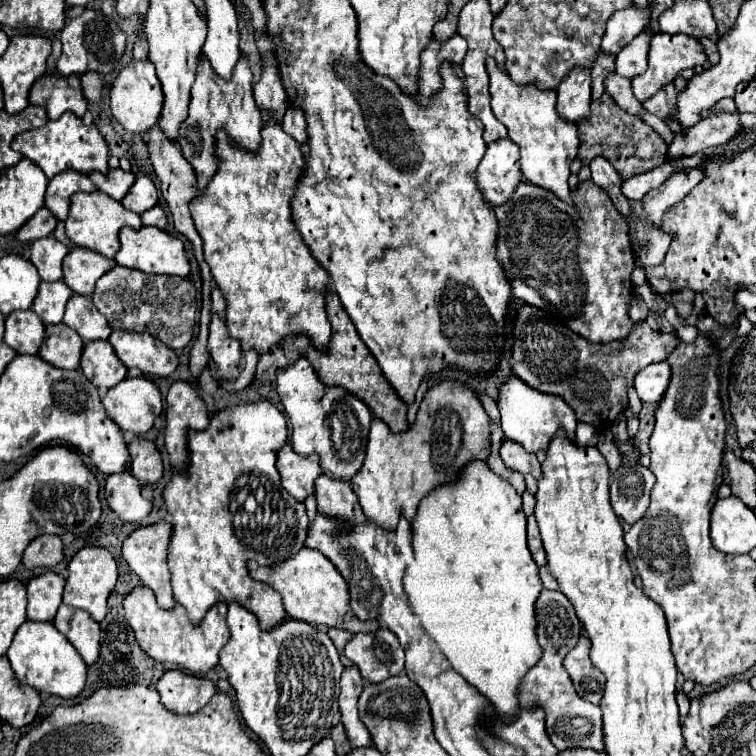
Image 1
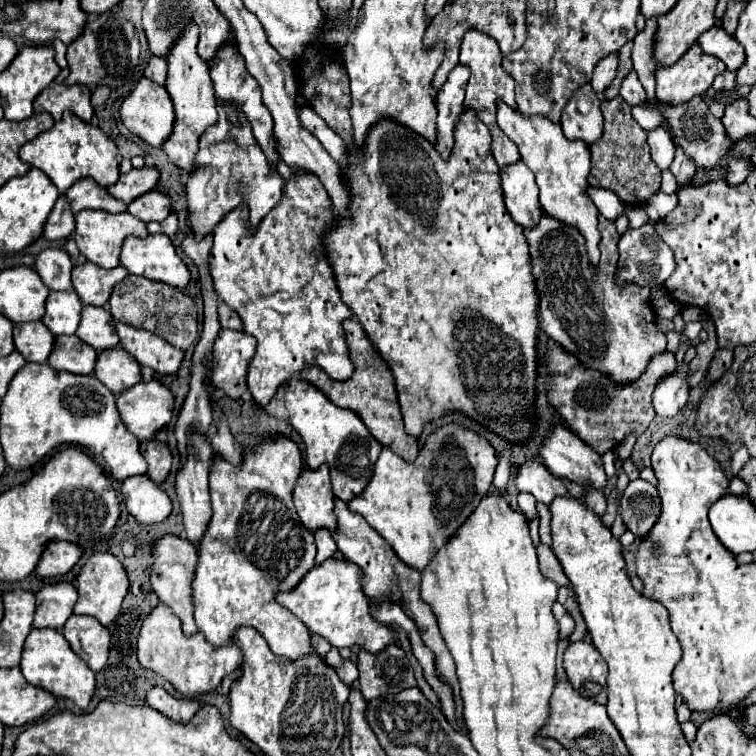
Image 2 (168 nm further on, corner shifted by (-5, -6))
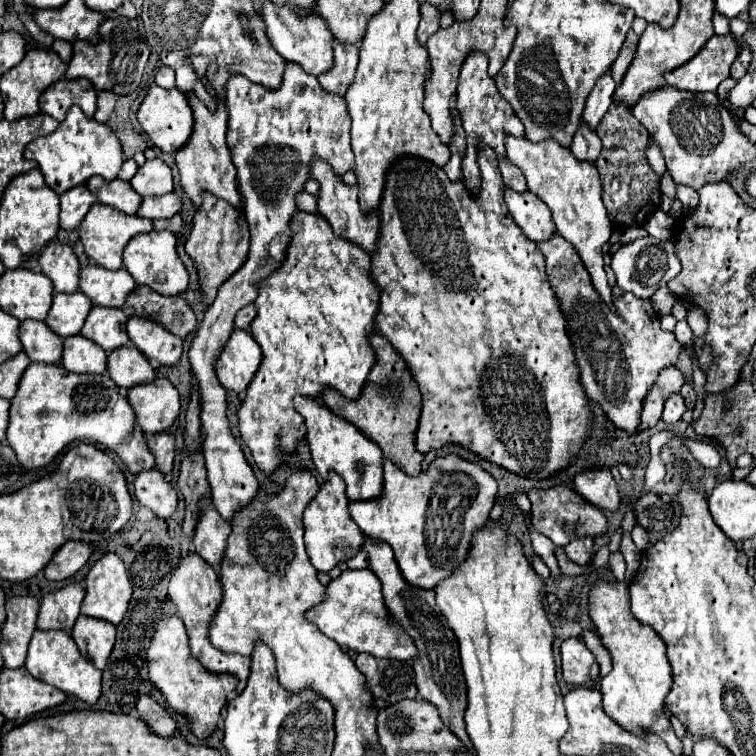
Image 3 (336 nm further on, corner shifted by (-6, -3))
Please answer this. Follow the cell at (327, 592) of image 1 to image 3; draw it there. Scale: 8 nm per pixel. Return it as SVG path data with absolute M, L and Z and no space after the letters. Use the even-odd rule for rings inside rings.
M370 569L342 571L340 577L332 579L326 585L324 601L306 611L306 619L330 639L334 639L340 647L356 649L358 653L370 653L374 657L388 659L414 659L418 653L410 637L400 629L400 625L390 621L384 607L380 581Z

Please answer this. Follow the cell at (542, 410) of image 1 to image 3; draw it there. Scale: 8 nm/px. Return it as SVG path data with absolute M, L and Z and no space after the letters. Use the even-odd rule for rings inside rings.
M606 467L584 469L584 471L574 475L572 483L574 483L576 491L582 497L586 497L592 505L604 507L604 509L610 509L610 511L618 509L620 495L618 495L616 481L614 481L610 469L606 469Z

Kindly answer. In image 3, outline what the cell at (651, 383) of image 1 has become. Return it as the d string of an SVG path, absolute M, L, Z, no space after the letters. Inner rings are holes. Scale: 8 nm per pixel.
M672 393L672 395L666 399L666 403L664 403L664 415L662 415L662 419L664 419L668 425L672 425L672 423L676 423L676 421L682 417L684 411L686 411L686 403L684 403L682 395L680 395L680 393Z

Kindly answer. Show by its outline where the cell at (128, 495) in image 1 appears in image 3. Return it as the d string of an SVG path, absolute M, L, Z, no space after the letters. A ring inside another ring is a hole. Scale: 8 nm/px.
M158 469L142 471L134 479L134 497L140 505L154 511L156 517L168 519L176 511L178 493Z

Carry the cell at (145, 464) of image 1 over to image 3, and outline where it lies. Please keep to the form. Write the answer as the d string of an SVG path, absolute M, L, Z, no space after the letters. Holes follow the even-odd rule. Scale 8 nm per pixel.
M154 433L148 437L148 447L156 457L156 469L168 475L174 467L174 437L170 433Z

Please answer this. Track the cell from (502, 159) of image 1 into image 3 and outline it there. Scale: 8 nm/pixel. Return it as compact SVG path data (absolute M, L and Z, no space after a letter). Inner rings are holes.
M506 187L504 201L506 201L508 211L514 217L516 225L524 231L524 235L528 239L544 241L546 237L552 237L552 233L556 231L554 221L550 217L550 209L534 193L530 193L530 191L518 193L518 191Z

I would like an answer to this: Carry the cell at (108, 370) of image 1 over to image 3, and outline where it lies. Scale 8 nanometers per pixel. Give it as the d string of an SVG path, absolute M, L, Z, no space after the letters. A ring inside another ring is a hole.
M122 345L108 353L108 375L122 389L154 381L152 365L132 345Z

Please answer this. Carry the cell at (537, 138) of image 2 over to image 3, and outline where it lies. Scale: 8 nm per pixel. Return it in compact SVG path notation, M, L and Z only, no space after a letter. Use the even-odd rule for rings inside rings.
M506 135L506 155L514 165L524 171L528 189L550 207L556 231L576 247L582 263L592 273L590 277L600 297L608 305L612 305L612 291L606 281L606 271L602 263L602 245L610 239L612 221L608 219L606 207L602 203L602 185L598 179L596 165L588 161L578 161L570 153L570 149L562 147L556 139L532 143L526 137Z

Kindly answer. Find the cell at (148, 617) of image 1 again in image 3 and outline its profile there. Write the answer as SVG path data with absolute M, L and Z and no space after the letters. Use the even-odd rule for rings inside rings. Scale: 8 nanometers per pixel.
M174 615L168 621L162 621L156 625L156 631L150 639L150 647L146 651L144 661L148 663L148 675L150 679L160 687L170 707L174 707L178 713L186 713L192 721L192 731L196 737L208 737L226 705L226 695L232 693L238 685L236 675L228 673L212 673L208 671L192 653L188 647L188 635L184 629L184 623Z

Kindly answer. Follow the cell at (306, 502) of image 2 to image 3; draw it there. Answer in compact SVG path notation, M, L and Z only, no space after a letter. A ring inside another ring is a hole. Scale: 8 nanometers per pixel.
M334 471L328 473L328 481L318 489L318 493L310 499L310 503L304 509L304 541L306 541L306 553L312 561L312 565L326 573L336 563L346 561L354 557L364 541L364 533L358 529L358 525L352 521L348 513L348 499L344 493L344 481Z

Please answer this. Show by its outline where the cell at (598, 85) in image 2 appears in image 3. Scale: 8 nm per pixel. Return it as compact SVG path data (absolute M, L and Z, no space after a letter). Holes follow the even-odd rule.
M610 73L600 75L592 93L586 99L586 109L582 115L582 119L586 119L586 123L590 123L590 127L594 127L594 129L598 127L602 115L606 113L606 109L612 103L614 91L616 91L616 83L612 81L612 75Z

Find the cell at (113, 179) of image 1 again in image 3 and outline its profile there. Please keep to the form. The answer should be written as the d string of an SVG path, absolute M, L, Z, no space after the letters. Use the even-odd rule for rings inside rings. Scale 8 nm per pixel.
M156 157L156 159L146 161L142 167L138 167L136 175L130 179L130 185L140 197L170 193L172 191L172 171L164 161Z

